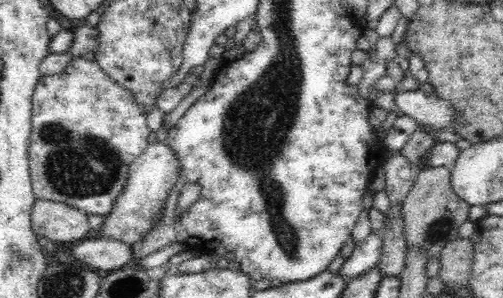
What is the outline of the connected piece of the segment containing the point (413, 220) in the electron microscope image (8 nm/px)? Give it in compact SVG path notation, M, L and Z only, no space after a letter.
M445 166L422 169L410 192L401 202L401 217L404 221L403 233L406 247L420 247L424 255L432 259L439 255L446 244L458 238L458 228L468 219L468 210L471 206L464 202L451 189L451 169Z

